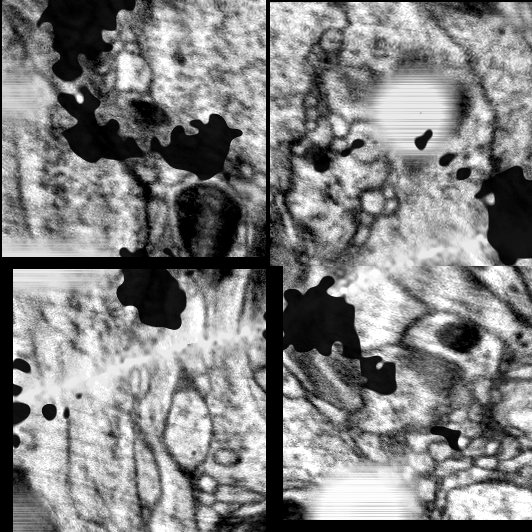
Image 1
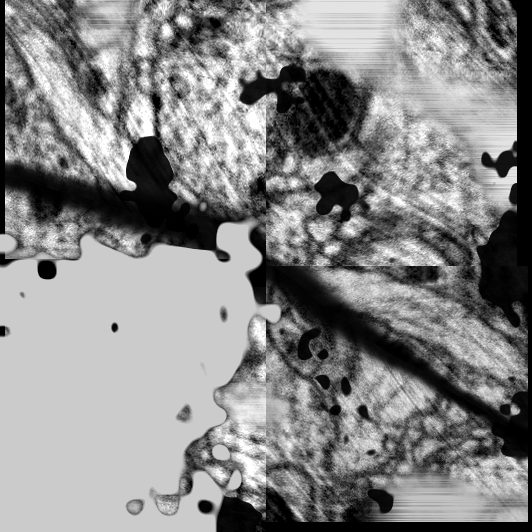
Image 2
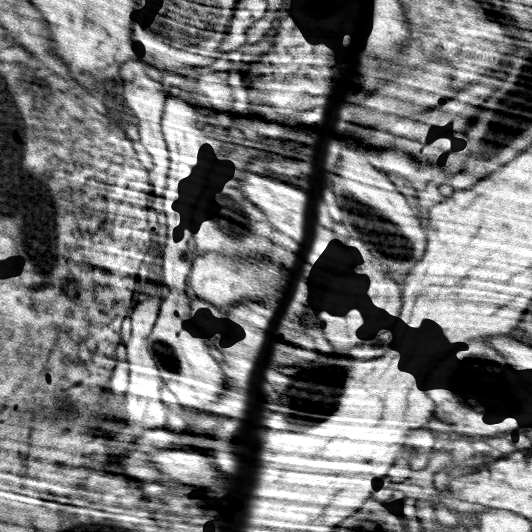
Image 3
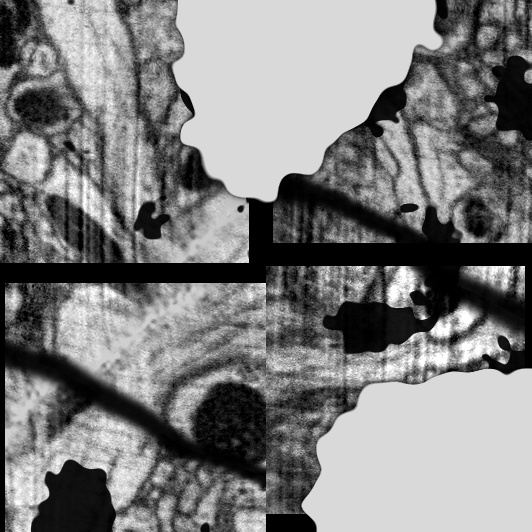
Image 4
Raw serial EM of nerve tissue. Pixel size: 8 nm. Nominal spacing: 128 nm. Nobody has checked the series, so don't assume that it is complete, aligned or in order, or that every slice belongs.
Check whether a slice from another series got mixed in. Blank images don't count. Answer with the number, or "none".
none

